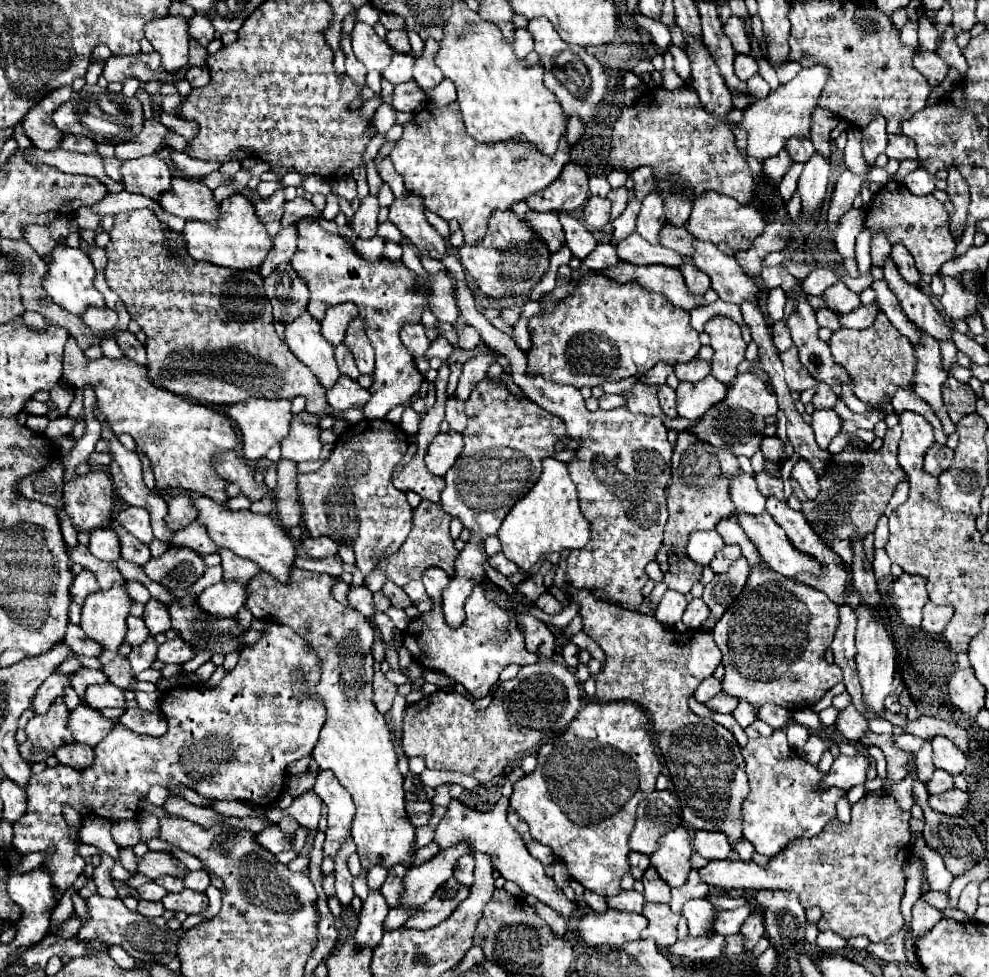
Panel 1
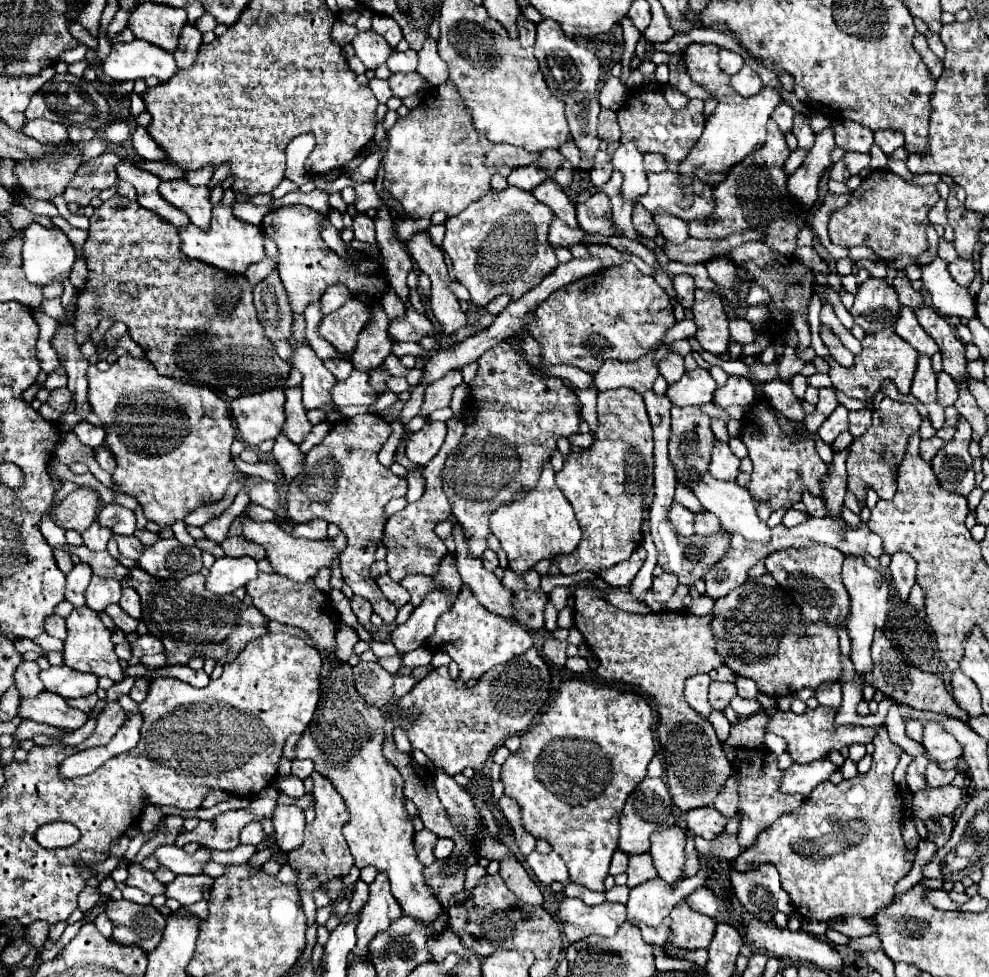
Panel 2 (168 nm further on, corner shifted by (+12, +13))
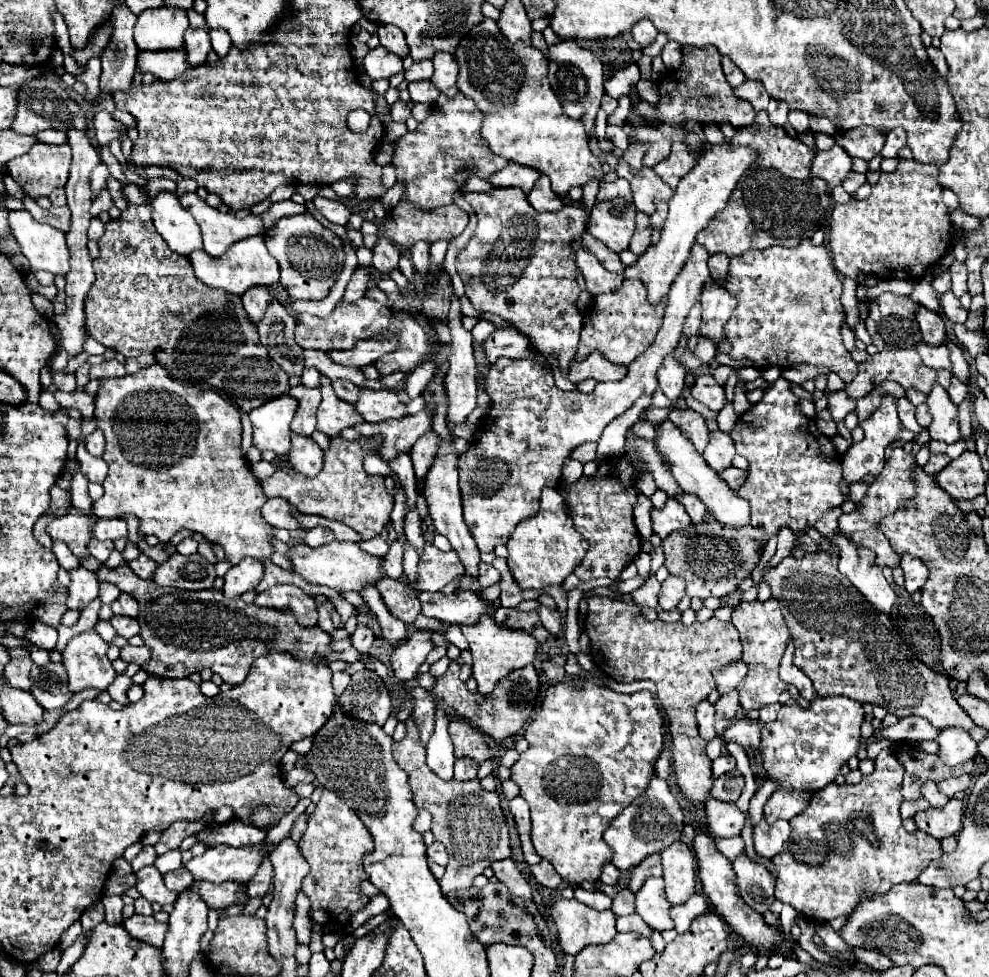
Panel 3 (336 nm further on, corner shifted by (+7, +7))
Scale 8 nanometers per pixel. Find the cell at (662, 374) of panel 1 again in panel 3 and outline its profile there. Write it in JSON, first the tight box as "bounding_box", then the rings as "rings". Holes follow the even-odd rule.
{"bounding_box":[695,335,717,363],"rings":[[[701,335],[701,337],[699,337],[699,343],[697,343],[697,349],[695,349],[695,355],[697,355],[703,363],[709,363],[709,361],[715,357],[715,353],[717,353],[715,341]]]}

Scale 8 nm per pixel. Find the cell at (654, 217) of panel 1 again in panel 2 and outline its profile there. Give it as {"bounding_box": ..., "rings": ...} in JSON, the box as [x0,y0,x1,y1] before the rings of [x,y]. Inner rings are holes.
{"bounding_box":[612,143,648,205],"rings":[[[622,143],[612,155],[612,165],[624,175],[622,199],[632,205],[638,203],[638,199],[648,191],[642,153],[632,143]]]}

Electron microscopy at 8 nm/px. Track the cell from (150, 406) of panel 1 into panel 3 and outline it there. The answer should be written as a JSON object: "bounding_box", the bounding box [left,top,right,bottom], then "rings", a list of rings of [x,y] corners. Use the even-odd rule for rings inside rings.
{"bounding_box":[93,363,275,565],"rings":[[[157,363],[137,375],[103,379],[95,399],[95,417],[107,439],[103,461],[109,465],[103,481],[105,495],[93,503],[95,517],[121,519],[133,515],[139,519],[139,533],[155,535],[161,543],[167,543],[181,529],[195,531],[209,543],[221,545],[231,565],[245,557],[259,561],[271,557],[275,527],[261,515],[267,497],[241,451],[241,413],[231,401],[215,389],[179,383]]]}

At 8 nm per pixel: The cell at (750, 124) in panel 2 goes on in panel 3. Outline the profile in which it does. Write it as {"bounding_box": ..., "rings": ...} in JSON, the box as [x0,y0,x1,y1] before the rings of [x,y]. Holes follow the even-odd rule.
{"bounding_box":[625,141,753,305],"rings":[[[723,141],[721,145],[709,147],[697,167],[685,175],[677,189],[675,195],[669,199],[669,215],[667,221],[661,229],[661,239],[653,245],[647,247],[647,251],[631,265],[625,269],[627,279],[639,279],[643,281],[647,289],[647,299],[651,305],[659,305],[663,297],[669,293],[671,283],[679,275],[681,267],[685,265],[689,251],[695,243],[695,235],[707,227],[707,223],[721,211],[725,209],[731,191],[735,189],[737,181],[745,173],[745,169],[753,161],[753,151],[745,147],[731,147],[729,141]]]}

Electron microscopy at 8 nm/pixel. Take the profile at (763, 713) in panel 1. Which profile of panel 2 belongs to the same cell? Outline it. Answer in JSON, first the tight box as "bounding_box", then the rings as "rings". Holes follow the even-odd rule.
{"bounding_box":[736,677,758,699],"rings":[[[736,677],[736,687],[738,687],[738,695],[746,697],[746,699],[756,699],[758,697],[758,687],[754,681],[742,681],[742,677]]]}

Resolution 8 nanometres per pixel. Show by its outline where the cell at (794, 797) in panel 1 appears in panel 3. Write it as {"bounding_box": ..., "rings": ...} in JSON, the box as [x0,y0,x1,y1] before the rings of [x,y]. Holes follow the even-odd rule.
{"bounding_box":[753,819,791,859],"rings":[[[783,819],[773,825],[769,825],[767,821],[761,821],[753,829],[755,853],[763,859],[773,859],[777,853],[783,851],[783,845],[789,839],[789,833],[791,833],[791,827],[787,829],[787,823]]]}

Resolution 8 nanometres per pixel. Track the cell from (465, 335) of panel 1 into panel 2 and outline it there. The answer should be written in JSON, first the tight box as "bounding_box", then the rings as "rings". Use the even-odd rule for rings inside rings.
{"bounding_box":[388,307,436,341],"rings":[[[414,307],[406,309],[404,319],[392,321],[388,331],[392,335],[392,341],[420,341],[422,337],[436,335],[434,323],[428,317],[420,315]]]}

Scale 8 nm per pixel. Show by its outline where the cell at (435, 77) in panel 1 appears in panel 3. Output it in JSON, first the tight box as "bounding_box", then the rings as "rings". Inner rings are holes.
{"bounding_box":[433,53,457,97],"rings":[[[437,53],[437,57],[433,57],[435,63],[435,73],[433,73],[433,83],[435,87],[445,93],[447,97],[455,97],[457,95],[457,61],[451,53]]]}

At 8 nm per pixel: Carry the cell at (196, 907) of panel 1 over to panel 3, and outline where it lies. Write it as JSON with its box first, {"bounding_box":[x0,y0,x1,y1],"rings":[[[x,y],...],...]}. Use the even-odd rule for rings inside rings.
{"bounding_box":[193,881,241,911],"rings":[[[201,881],[197,883],[193,889],[197,889],[205,903],[215,909],[215,911],[221,911],[221,909],[227,909],[231,905],[239,905],[241,901],[237,899],[237,893],[241,891],[241,885],[233,885],[233,883],[225,883],[225,885],[213,885],[209,881]]]}

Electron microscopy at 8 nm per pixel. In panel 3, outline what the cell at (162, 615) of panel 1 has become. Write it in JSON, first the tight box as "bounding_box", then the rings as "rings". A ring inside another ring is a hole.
{"bounding_box":[113,593,139,617],"rings":[[[121,593],[115,601],[113,601],[113,613],[115,615],[127,615],[127,617],[137,617],[137,609],[139,609],[139,605],[137,605],[137,601],[133,601],[133,597],[129,597],[129,595],[125,595],[125,593]]]}

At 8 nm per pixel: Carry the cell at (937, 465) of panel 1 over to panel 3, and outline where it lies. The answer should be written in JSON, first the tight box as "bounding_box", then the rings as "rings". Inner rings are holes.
{"bounding_box":[923,453,951,475],"rings":[[[943,453],[943,455],[933,455],[931,459],[929,459],[929,463],[923,467],[923,471],[927,473],[927,475],[937,475],[947,463],[949,463],[951,459]]]}

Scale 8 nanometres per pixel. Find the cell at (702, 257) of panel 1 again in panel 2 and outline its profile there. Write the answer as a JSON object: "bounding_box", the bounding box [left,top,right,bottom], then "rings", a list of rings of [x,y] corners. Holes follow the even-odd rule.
{"bounding_box":[654,211,690,243],"rings":[[[662,211],[654,213],[654,221],[658,225],[658,229],[662,231],[662,235],[670,241],[670,243],[684,243],[690,233],[688,233],[688,223],[680,217],[674,215],[664,215]]]}

